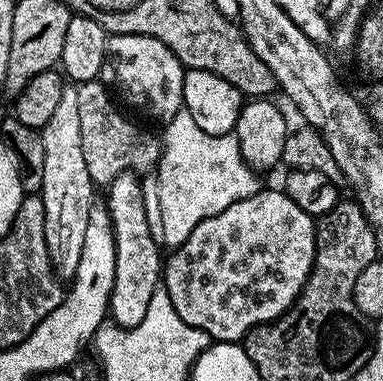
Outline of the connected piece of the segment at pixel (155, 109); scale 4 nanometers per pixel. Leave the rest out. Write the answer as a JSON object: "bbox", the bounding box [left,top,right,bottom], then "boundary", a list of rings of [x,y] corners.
{"bbox":[105,33,186,123],"boundary":[[[116,33],[106,38],[105,72],[110,73],[108,85],[120,98],[123,106],[131,105],[139,109],[146,117],[154,121],[167,123],[178,111],[184,108],[184,75],[186,69],[172,55],[172,51],[160,39],[148,35],[132,35],[131,33]]]}

